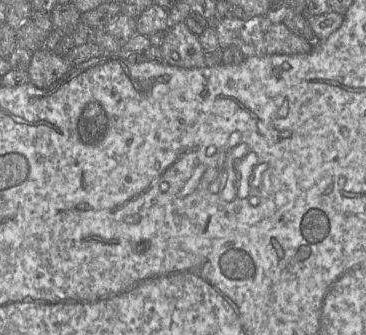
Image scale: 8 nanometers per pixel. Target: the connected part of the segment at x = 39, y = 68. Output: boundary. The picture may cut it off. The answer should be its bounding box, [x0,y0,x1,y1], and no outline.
[28,48,71,88]

